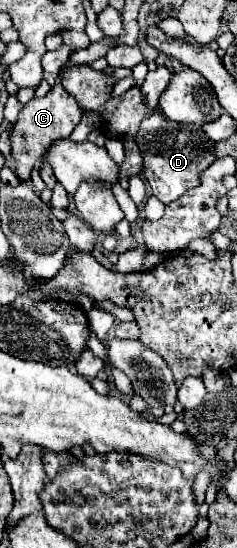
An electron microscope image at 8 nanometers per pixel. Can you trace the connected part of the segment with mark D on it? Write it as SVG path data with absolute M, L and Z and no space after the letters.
M158 112L140 124L136 144L144 158L144 176L152 186L152 194L164 204L178 200L184 192L198 186L202 172L216 160L216 144L204 134L202 128L166 120Z

